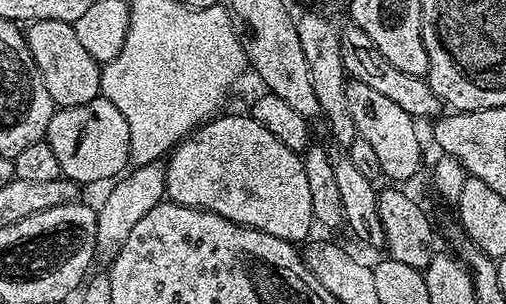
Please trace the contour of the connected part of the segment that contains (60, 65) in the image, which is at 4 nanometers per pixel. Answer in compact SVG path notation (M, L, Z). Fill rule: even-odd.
M40 20L29 23L25 27L26 43L38 65L38 75L42 77L44 88L48 88L48 96L52 96L55 107L79 106L88 104L99 97L102 88L100 63L80 44L80 36L76 36L73 25L60 20Z

